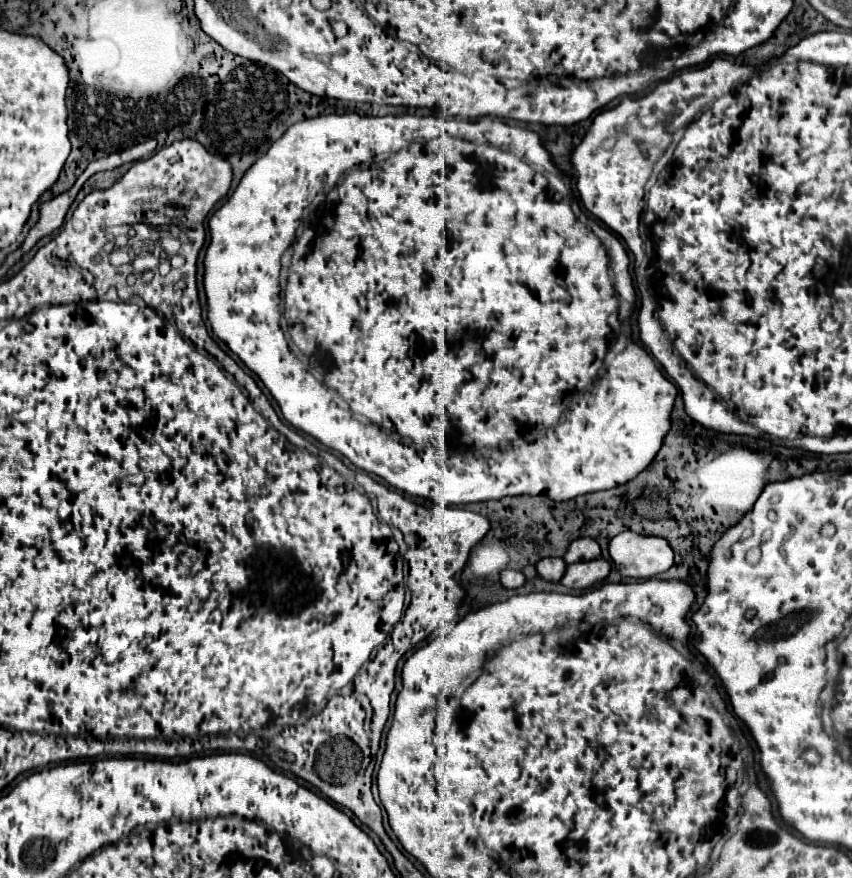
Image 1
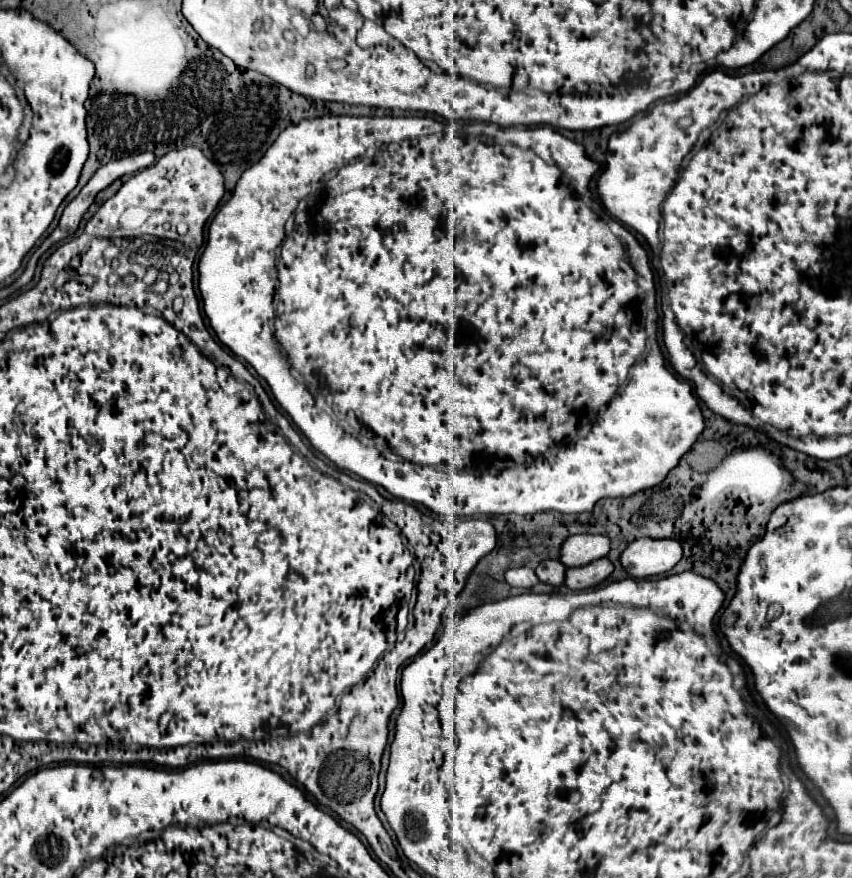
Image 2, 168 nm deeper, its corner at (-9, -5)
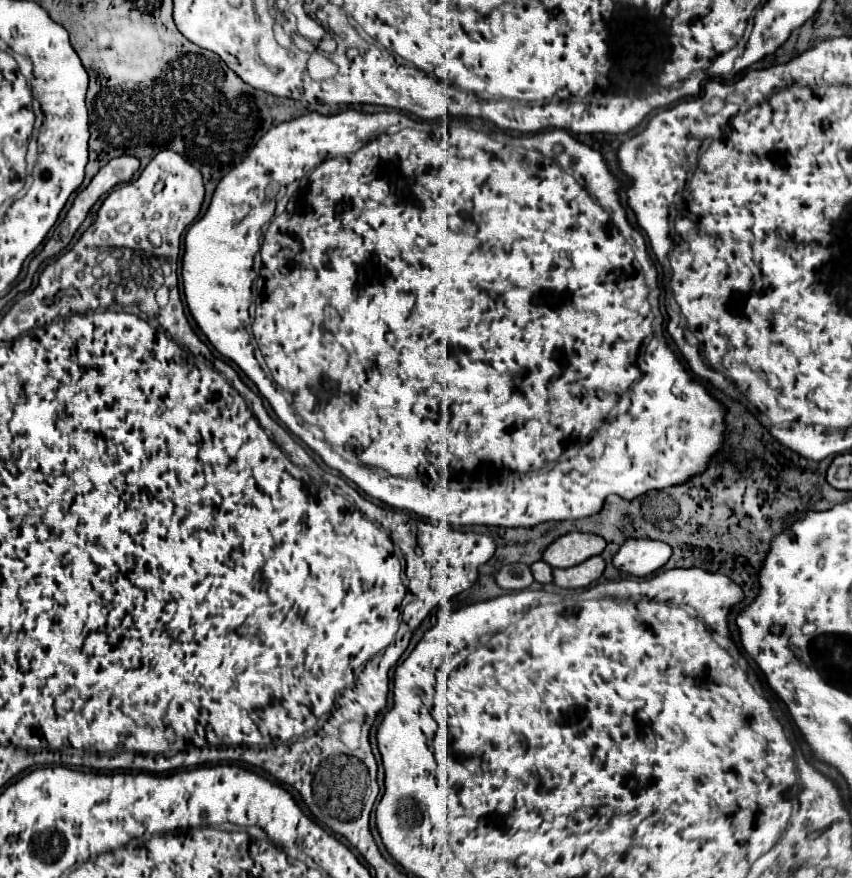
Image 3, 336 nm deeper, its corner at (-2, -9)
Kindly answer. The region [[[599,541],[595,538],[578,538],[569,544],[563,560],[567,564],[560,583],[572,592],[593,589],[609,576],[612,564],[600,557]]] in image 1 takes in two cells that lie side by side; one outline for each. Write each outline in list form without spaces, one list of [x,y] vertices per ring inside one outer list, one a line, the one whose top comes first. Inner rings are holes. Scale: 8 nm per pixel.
[[[578,538],[569,544],[566,553],[563,554],[563,560],[567,565],[580,561],[591,561],[600,557],[599,541],[595,538]]]
[[[599,557],[591,561],[580,561],[567,565],[560,583],[572,592],[593,589],[609,576],[612,564]]]

